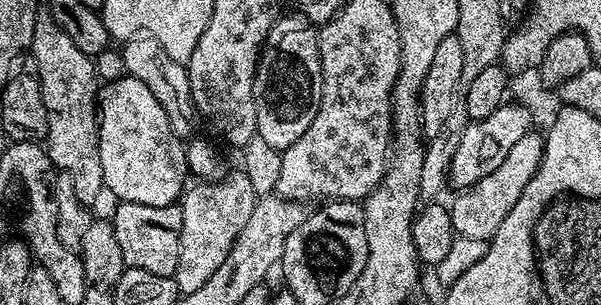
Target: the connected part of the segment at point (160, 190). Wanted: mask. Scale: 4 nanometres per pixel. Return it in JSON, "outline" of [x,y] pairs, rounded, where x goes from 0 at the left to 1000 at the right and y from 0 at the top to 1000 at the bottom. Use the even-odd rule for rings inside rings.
{"outline":[[[208,249],[188,269],[175,269],[165,285],[163,410],[163,498],[170,525],[173,603],[181,639],[186,633],[200,662],[283,675],[308,633],[306,593],[316,584],[308,469],[290,433],[290,420],[283,420],[283,393],[276,393],[276,364],[270,357],[270,341],[263,341],[256,302],[250,302],[250,289],[236,275],[236,262]]]}

